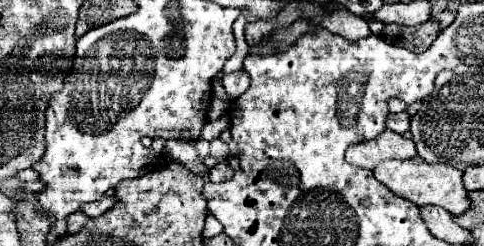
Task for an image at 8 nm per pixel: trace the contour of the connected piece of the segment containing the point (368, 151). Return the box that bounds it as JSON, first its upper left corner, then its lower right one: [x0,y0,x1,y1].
[345,129,417,169]

